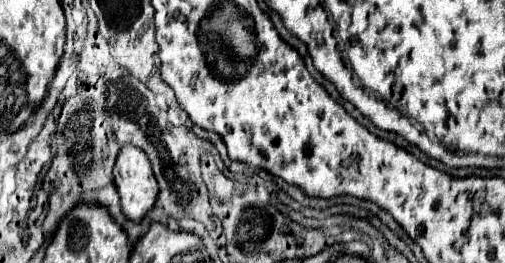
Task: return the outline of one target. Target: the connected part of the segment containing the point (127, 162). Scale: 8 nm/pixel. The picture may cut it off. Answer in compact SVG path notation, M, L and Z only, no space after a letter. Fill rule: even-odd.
M125 145L125 149L121 149L117 155L113 177L125 217L131 221L141 221L153 207L159 193L149 159L145 153L141 153L141 149Z

